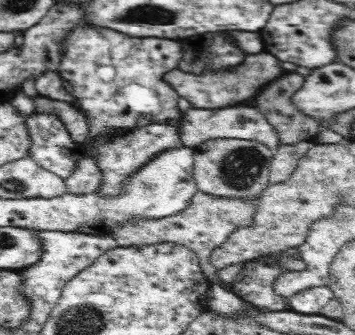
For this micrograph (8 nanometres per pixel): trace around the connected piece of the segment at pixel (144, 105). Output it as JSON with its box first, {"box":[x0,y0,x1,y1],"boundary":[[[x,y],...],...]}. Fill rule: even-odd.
{"box":[59,25,183,194],"boundary":[[[79,25],[71,29],[63,39],[63,57],[59,64],[60,76],[65,81],[65,89],[76,97],[87,115],[89,124],[89,137],[84,141],[83,157],[78,159],[75,171],[66,180],[67,194],[85,194],[97,191],[101,172],[95,163],[93,156],[93,139],[97,135],[105,133],[117,133],[117,131],[129,131],[133,127],[141,127],[147,123],[159,123],[167,119],[179,119],[182,112],[179,110],[179,93],[175,88],[164,83],[163,75],[177,67],[178,61],[183,59],[183,45],[179,40],[160,37],[131,37],[117,32],[111,28],[92,27],[92,25]],[[105,67],[113,69],[113,77],[105,79]]]}

